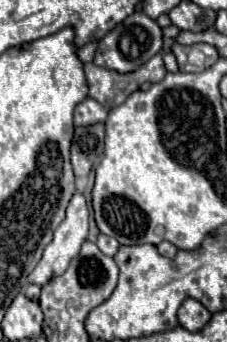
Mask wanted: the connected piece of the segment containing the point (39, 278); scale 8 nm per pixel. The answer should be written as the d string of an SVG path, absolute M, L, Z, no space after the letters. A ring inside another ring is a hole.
M75 193L67 207L65 221L55 229L53 241L45 247L41 261L29 275L29 283L45 285L51 277L65 273L69 261L79 253L89 231L89 207L83 193Z

